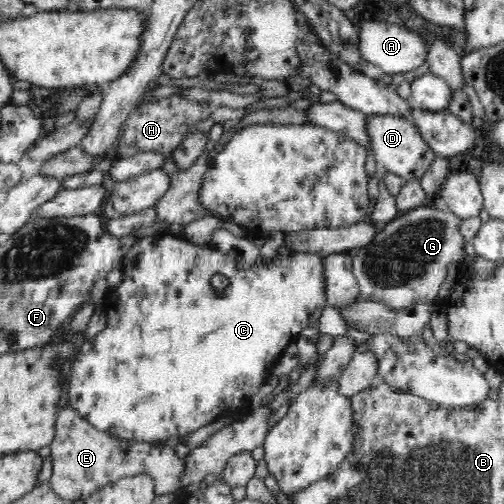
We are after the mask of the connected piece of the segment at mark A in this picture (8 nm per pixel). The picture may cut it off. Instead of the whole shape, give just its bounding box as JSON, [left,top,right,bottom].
[359,21,430,74]

